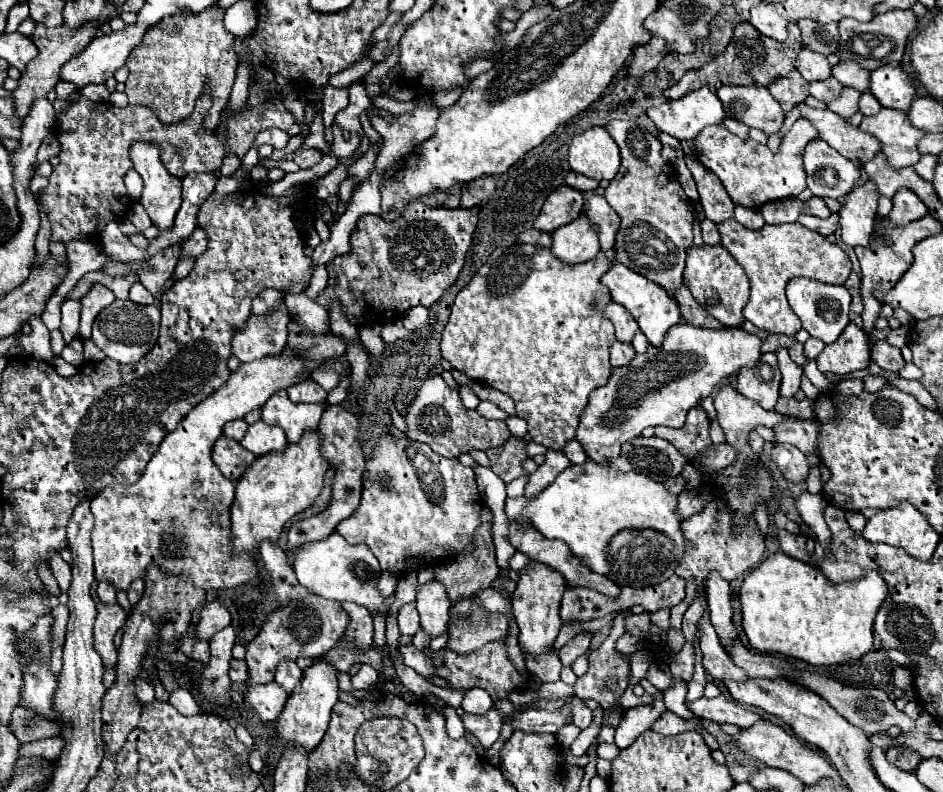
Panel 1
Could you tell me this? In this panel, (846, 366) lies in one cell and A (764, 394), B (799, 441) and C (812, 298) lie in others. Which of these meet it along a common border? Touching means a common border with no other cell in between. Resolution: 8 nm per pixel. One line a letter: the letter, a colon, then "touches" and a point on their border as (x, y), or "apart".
A: apart
B: apart
C: touches (838, 336)

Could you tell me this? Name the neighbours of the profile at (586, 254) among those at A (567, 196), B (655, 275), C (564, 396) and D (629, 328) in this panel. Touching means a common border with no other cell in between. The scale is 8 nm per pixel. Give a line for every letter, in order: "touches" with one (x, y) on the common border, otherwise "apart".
A: touches (567, 223)
B: apart
C: touches (572, 263)
D: apart

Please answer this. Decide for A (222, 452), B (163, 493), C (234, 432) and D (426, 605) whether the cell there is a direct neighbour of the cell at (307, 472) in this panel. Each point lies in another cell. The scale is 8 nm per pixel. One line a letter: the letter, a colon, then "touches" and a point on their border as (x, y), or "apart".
A: touches (245, 470)
B: touches (230, 527)
C: apart
D: apart

